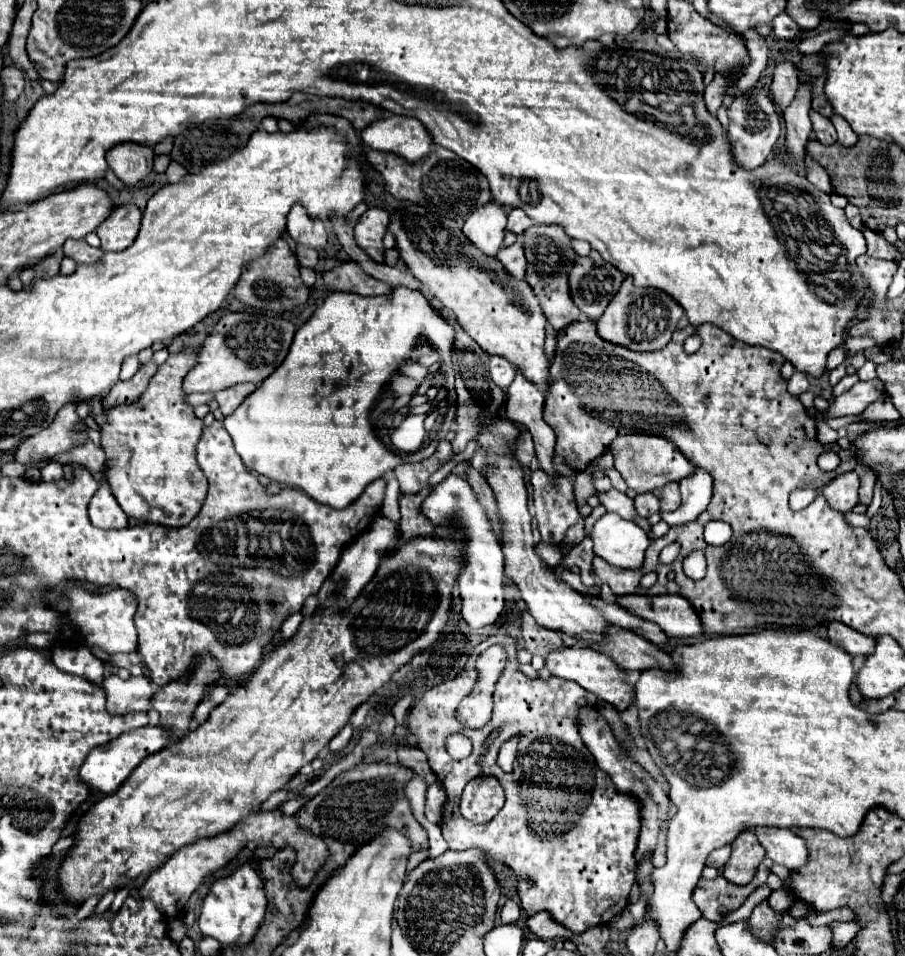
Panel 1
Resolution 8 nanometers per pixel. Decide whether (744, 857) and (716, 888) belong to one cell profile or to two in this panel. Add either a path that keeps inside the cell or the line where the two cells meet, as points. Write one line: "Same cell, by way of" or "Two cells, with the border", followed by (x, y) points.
Two cells, with the border (719, 876), (724, 877), (724, 879), (727, 879), (730, 885), (746, 886), (754, 880), (756, 871), (758, 870), (758, 867), (760, 865)

